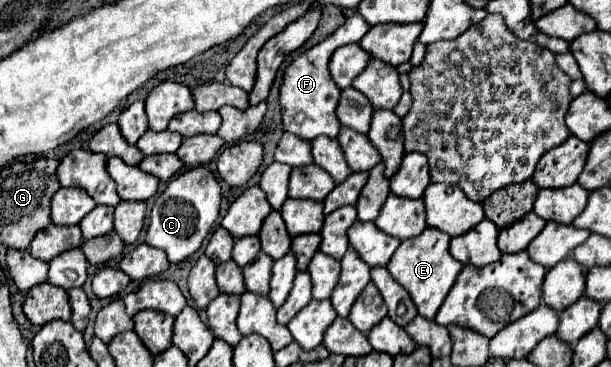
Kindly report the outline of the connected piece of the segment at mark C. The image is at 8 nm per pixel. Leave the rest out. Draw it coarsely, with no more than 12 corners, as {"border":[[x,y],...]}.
{"border":[[196,166],[152,206],[146,244],[186,260],[220,212],[220,184]]}

